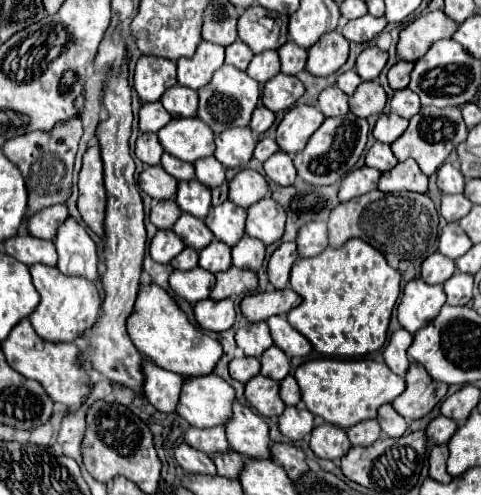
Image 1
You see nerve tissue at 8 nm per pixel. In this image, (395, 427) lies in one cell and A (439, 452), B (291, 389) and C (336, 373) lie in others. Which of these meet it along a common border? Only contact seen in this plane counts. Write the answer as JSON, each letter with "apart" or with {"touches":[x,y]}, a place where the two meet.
{"A":"apart","B":"apart","C":{"touches":[380,406]}}

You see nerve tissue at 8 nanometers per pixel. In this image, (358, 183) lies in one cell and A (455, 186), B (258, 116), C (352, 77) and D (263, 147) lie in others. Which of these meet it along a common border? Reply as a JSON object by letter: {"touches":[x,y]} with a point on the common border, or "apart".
{"A":"apart","B":"apart","C":"apart","D":"apart"}

